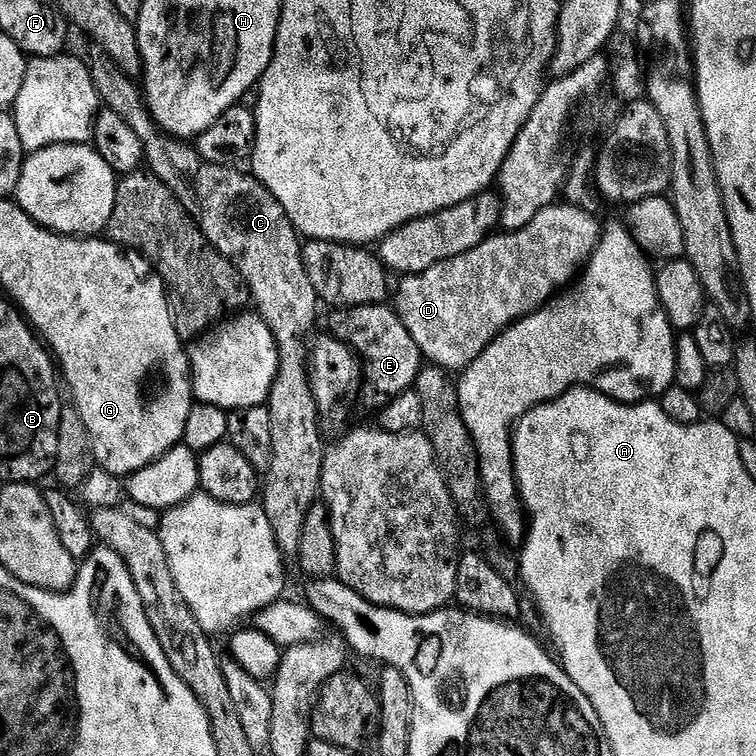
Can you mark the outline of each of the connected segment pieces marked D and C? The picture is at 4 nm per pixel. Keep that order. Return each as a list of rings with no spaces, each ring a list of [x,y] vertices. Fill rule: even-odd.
[[[557,202],[541,210],[534,217],[534,222],[522,226],[522,230],[493,234],[474,246],[474,250],[458,254],[458,258],[446,258],[430,266],[430,270],[422,270],[422,274],[403,277],[399,281],[400,289],[394,292],[394,307],[406,330],[410,330],[410,338],[418,342],[421,357],[429,365],[445,370],[469,368],[480,357],[482,350],[494,342],[494,338],[531,312],[540,311],[557,293],[567,289],[577,279],[602,235],[602,224],[596,218],[583,208]]]
[[[93,47],[91,49],[92,57],[87,57],[86,63],[90,70],[90,78],[96,87],[96,93],[100,95],[100,103],[104,108],[114,110],[114,114],[118,114],[118,118],[122,118],[122,122],[126,122],[126,126],[130,126],[130,130],[134,130],[134,134],[138,134],[138,142],[142,142],[144,147],[144,162],[147,171],[153,176],[158,177],[163,184],[172,191],[174,198],[178,198],[178,202],[182,202],[182,206],[186,210],[186,214],[190,214],[190,218],[194,218],[194,222],[202,230],[202,234],[210,242],[210,246],[214,246],[218,250],[218,254],[225,256],[233,266],[238,270],[238,274],[246,282],[248,294],[251,303],[256,304],[255,311],[264,319],[266,326],[270,326],[270,334],[274,334],[274,342],[278,346],[278,374],[272,383],[272,389],[266,401],[266,407],[270,410],[270,427],[273,431],[270,433],[270,442],[272,443],[272,461],[270,462],[270,470],[263,473],[262,476],[262,507],[266,518],[270,518],[270,526],[274,530],[274,538],[278,542],[280,551],[285,557],[296,558],[300,555],[300,543],[302,542],[302,526],[306,522],[306,514],[310,514],[310,510],[321,499],[320,495],[320,479],[322,478],[322,466],[324,465],[324,454],[326,451],[326,443],[320,437],[320,416],[322,410],[316,404],[314,398],[314,390],[310,386],[310,378],[308,377],[308,354],[310,351],[310,341],[313,339],[316,328],[316,307],[321,307],[322,301],[314,290],[314,282],[310,282],[310,274],[306,274],[306,266],[304,265],[304,250],[302,247],[301,237],[296,231],[296,227],[290,222],[290,218],[286,214],[286,210],[282,210],[282,202],[278,202],[278,198],[274,198],[274,194],[270,194],[270,190],[266,190],[266,186],[262,186],[262,182],[257,180],[255,176],[247,171],[241,170],[239,167],[227,168],[226,166],[214,166],[214,162],[206,162],[199,156],[195,147],[191,143],[175,139],[168,135],[167,132],[158,127],[154,122],[154,118],[148,113],[148,102],[144,99],[141,85],[137,83],[133,77],[122,74],[122,70],[114,62],[114,58],[110,58],[110,54],[106,54],[101,48]]]

